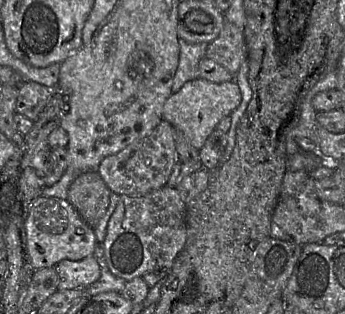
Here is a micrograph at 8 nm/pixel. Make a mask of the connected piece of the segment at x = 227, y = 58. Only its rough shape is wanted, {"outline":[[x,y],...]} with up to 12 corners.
{"outline":[[225,20],[206,57],[235,76],[247,61],[244,29]]}

